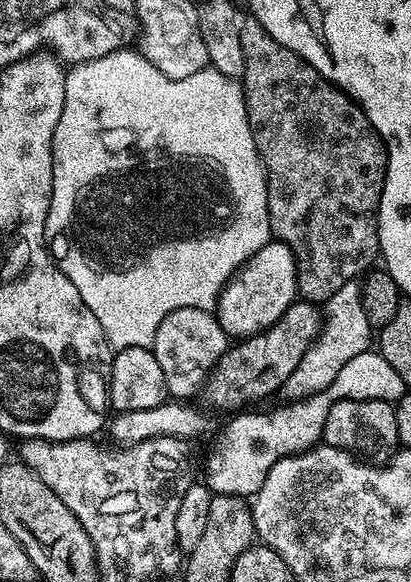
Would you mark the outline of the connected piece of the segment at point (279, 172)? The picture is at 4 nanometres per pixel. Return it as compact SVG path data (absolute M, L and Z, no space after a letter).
M251 16L245 17L240 23L240 35L242 36L242 60L244 61L244 76L242 85L244 88L244 103L246 104L246 116L250 124L250 132L254 136L256 151L260 154L260 163L264 166L264 173L268 179L268 215L270 216L270 228L275 241L284 242L290 248L290 252L296 258L296 293L303 301L313 304L323 304L342 288L342 284L359 279L373 265L372 261L380 258L380 237L378 236L378 224L376 214L380 211L380 197L384 191L384 181L388 171L388 151L386 144L380 138L380 133L370 124L370 120L364 114L363 108L343 90L339 90L333 82L327 82L312 65L302 56L290 52L262 24Z

